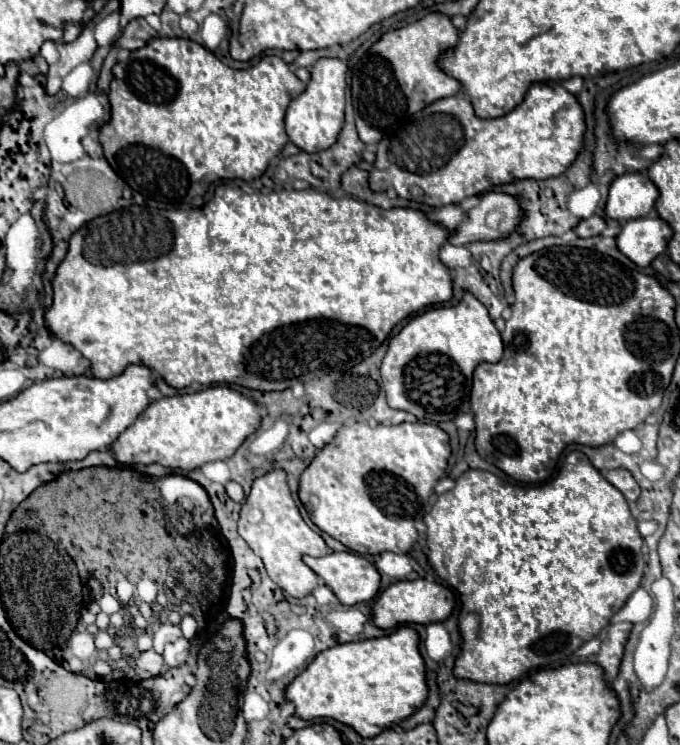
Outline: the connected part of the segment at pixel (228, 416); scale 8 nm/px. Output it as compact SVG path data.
M209 386L205 390L165 396L147 406L147 410L129 426L111 446L121 464L157 462L171 470L195 470L207 462L227 460L261 424L261 406L227 386Z

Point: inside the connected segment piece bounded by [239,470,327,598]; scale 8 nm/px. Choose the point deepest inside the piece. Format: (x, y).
(271, 524)

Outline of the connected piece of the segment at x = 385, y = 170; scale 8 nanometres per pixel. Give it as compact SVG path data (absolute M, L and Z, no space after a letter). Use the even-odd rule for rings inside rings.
M537 82L525 94L525 100L501 118L479 118L473 112L473 106L467 98L451 96L433 102L431 106L423 108L419 114L413 116L413 136L401 134L399 136L399 162L397 162L397 140L383 138L377 144L377 160L371 170L369 182L373 190L387 190L393 188L401 198L427 204L433 208L457 204L467 196L479 196L493 186L509 184L523 178L551 178L559 176L571 166L577 154L583 148L583 134L585 134L585 112L577 98L567 92L561 84L557 88L547 82Z

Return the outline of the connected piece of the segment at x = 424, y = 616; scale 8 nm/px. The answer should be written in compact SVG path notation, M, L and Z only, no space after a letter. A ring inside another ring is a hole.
M425 578L417 580L403 580L391 584L387 590L379 594L379 598L373 604L373 624L389 630L403 624L431 624L431 622L443 622L455 608L455 594L437 582L429 582Z

